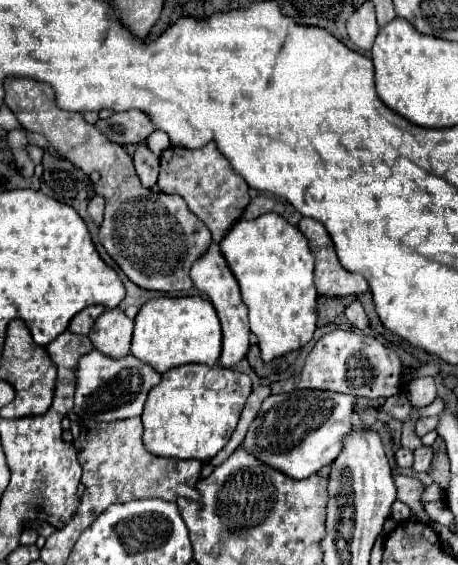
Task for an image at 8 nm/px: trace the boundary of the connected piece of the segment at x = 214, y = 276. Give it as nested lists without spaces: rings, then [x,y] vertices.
[[[212,243],[208,255],[200,257],[190,271],[190,279],[194,281],[194,287],[202,293],[206,293],[210,297],[210,301],[214,303],[220,323],[222,323],[222,355],[220,355],[220,365],[222,367],[234,367],[236,363],[240,363],[250,347],[250,327],[248,327],[248,313],[246,313],[246,305],[242,303],[240,297],[240,289],[236,285],[236,279],[232,277],[226,261],[220,257],[220,247],[216,243]]]

